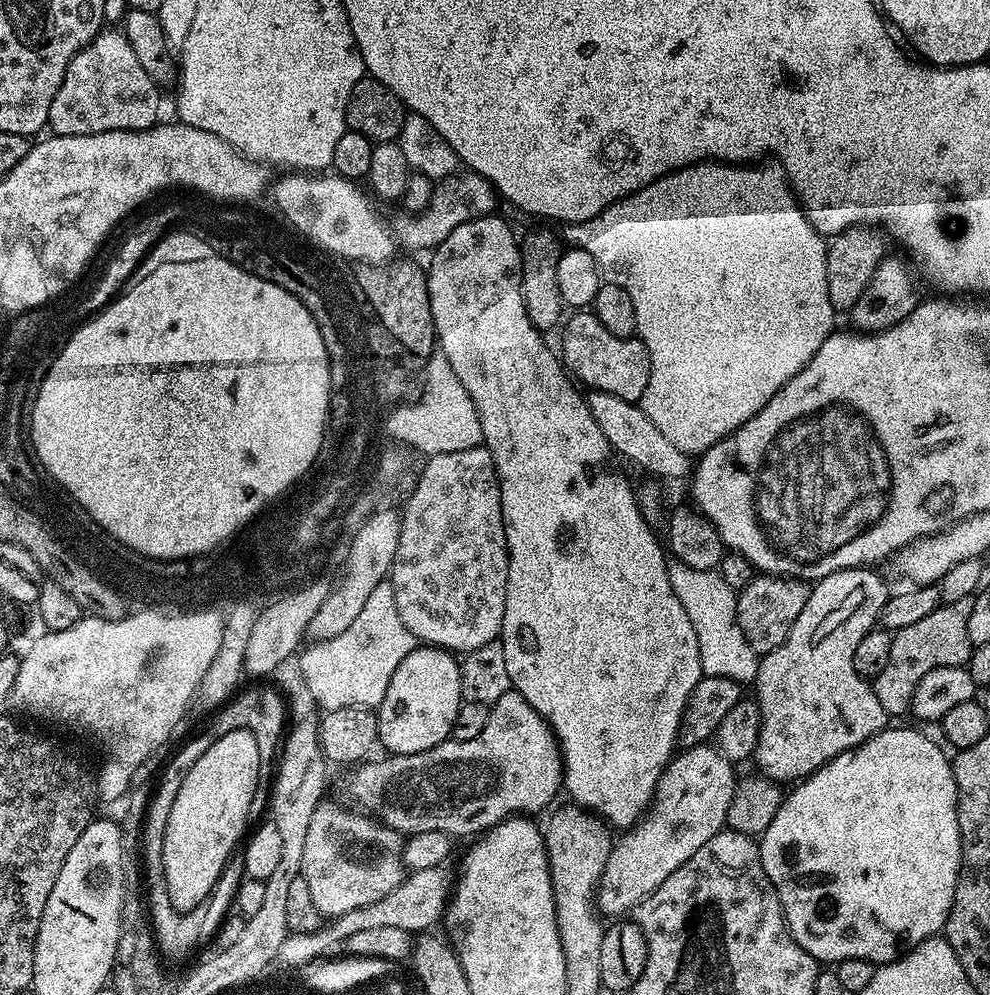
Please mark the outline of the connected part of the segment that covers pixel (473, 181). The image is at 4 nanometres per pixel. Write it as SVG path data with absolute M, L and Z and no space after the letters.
M471 170L461 171L435 185L429 204L421 212L401 214L396 221L391 221L392 235L401 249L412 254L427 253L435 250L458 226L477 220L480 216L493 215L497 211L496 200L498 201L498 193L487 178Z

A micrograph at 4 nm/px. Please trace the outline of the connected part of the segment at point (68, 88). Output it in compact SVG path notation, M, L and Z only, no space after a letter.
M102 30L66 66L66 78L50 102L47 127L58 136L89 136L99 132L143 132L161 119L161 89L142 70L138 54L123 31Z

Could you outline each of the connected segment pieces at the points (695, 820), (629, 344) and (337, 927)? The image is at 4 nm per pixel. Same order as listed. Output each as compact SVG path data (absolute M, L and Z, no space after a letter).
M711 743L695 744L693 748L683 749L679 754L673 755L664 773L658 778L656 792L652 796L650 811L629 831L615 841L612 853L606 862L606 870L602 870L602 878L596 889L596 903L599 911L605 917L616 918L621 914L628 914L635 909L678 866L682 866L694 854L714 838L714 834L725 831L730 810L730 798L734 798L734 790L738 783L738 775L734 769L733 761L728 760L723 752Z
M588 310L569 315L563 328L564 341L559 348L563 363L585 389L614 394L614 398L623 400L640 401L646 382L650 382L650 358L639 338L618 338L610 334L610 330L606 330L606 326L602 326L596 315Z
M447 867L427 868L417 872L409 871L404 881L390 894L378 898L378 902L370 902L370 906L358 906L358 910L350 910L341 916L331 917L321 923L319 929L312 933L296 933L289 931L276 954L276 960L286 967L299 970L304 965L319 961L327 948L339 949L350 934L359 934L361 930L370 930L381 926L395 926L413 934L424 934L429 931L431 924L439 925L450 895L450 876L448 880Z

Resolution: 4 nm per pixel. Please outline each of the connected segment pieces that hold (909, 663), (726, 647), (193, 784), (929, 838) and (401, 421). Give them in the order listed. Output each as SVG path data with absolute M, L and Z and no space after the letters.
M972 596L958 598L958 602L941 603L934 614L926 614L914 622L914 626L906 626L895 632L890 646L890 659L882 670L871 681L878 702L882 702L882 710L890 718L907 713L912 706L912 695L922 682L922 677L930 674L938 666L964 666L972 656L974 645L970 642L970 633L966 631L970 623L970 609L974 607Z
M679 562L669 563L670 586L686 610L698 634L700 661L705 676L725 676L731 680L752 682L760 665L760 656L746 642L736 613L737 589L726 586L719 571L699 572Z
M240 729L216 738L210 750L206 750L206 754L202 754L202 758L198 758L198 762L194 762L194 766L181 775L180 785L172 798L165 845L162 846L166 883L168 888L172 888L172 895L180 908L196 904L196 900L212 888L216 872L227 866L228 857L237 851L238 845L245 839L249 831L250 804L259 784L258 770L254 735L249 730Z
M885 727L884 731L871 736L857 748L846 750L838 754L830 762L826 762L817 772L804 777L785 795L780 804L778 814L774 814L774 822L766 826L764 835L759 837L760 857L762 866L774 886L784 911L784 921L788 924L791 934L818 962L835 966L841 960L862 958L870 960L879 966L888 964L901 955L902 950L914 944L921 944L923 940L943 933L944 923L954 902L954 890L960 873L960 831L958 830L958 814L956 813L956 783L952 773L952 761L948 760L942 750L930 742L923 731L915 732L912 728Z
M442 354L427 357L426 364L428 369L424 372L424 393L413 404L401 403L393 407L388 412L390 414L384 424L385 430L394 439L401 440L396 442L417 448L424 452L425 457L436 456L440 452L481 447L484 438L482 422L478 422L478 410L470 394L466 394L466 386L458 382L454 366L450 366L450 362Z

